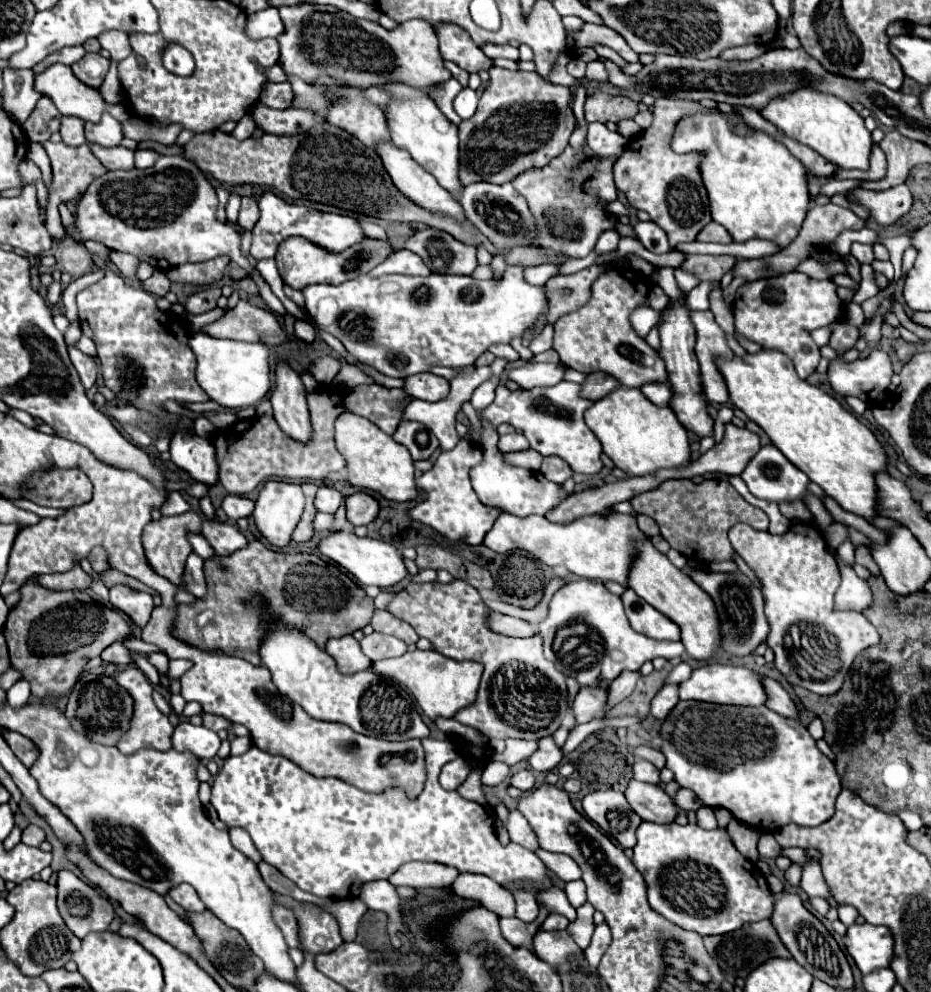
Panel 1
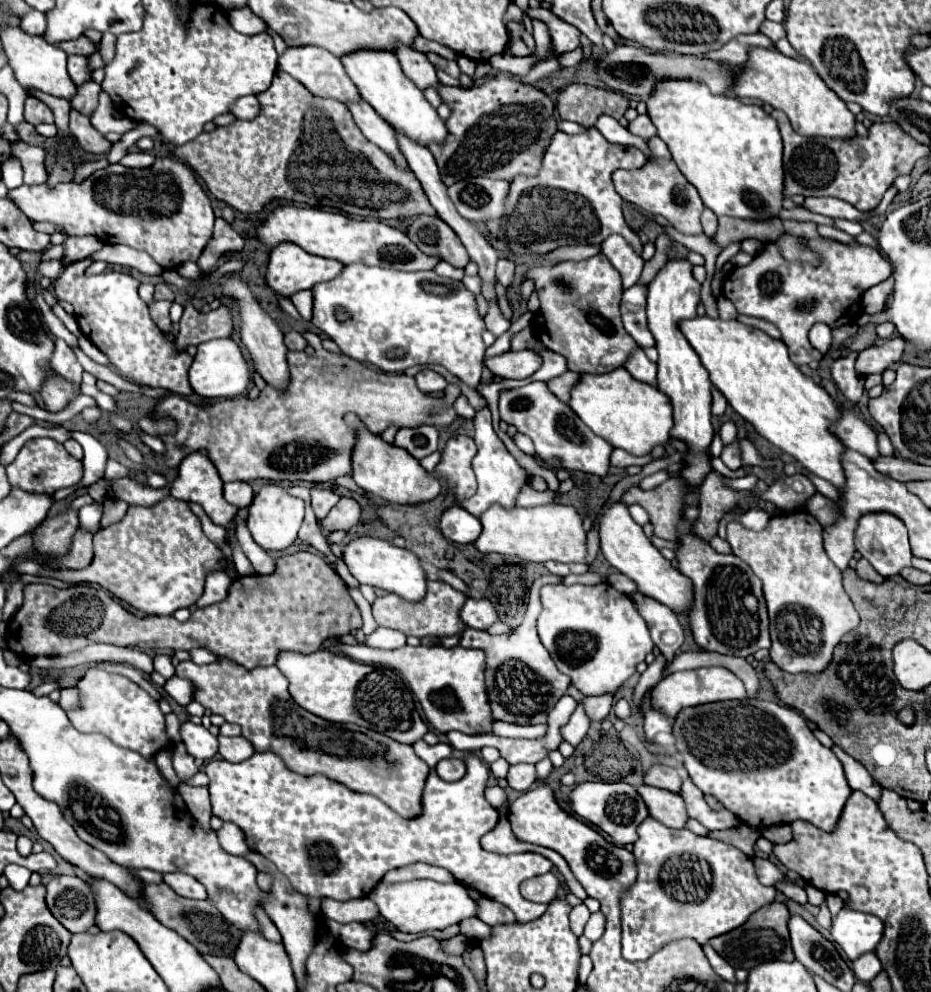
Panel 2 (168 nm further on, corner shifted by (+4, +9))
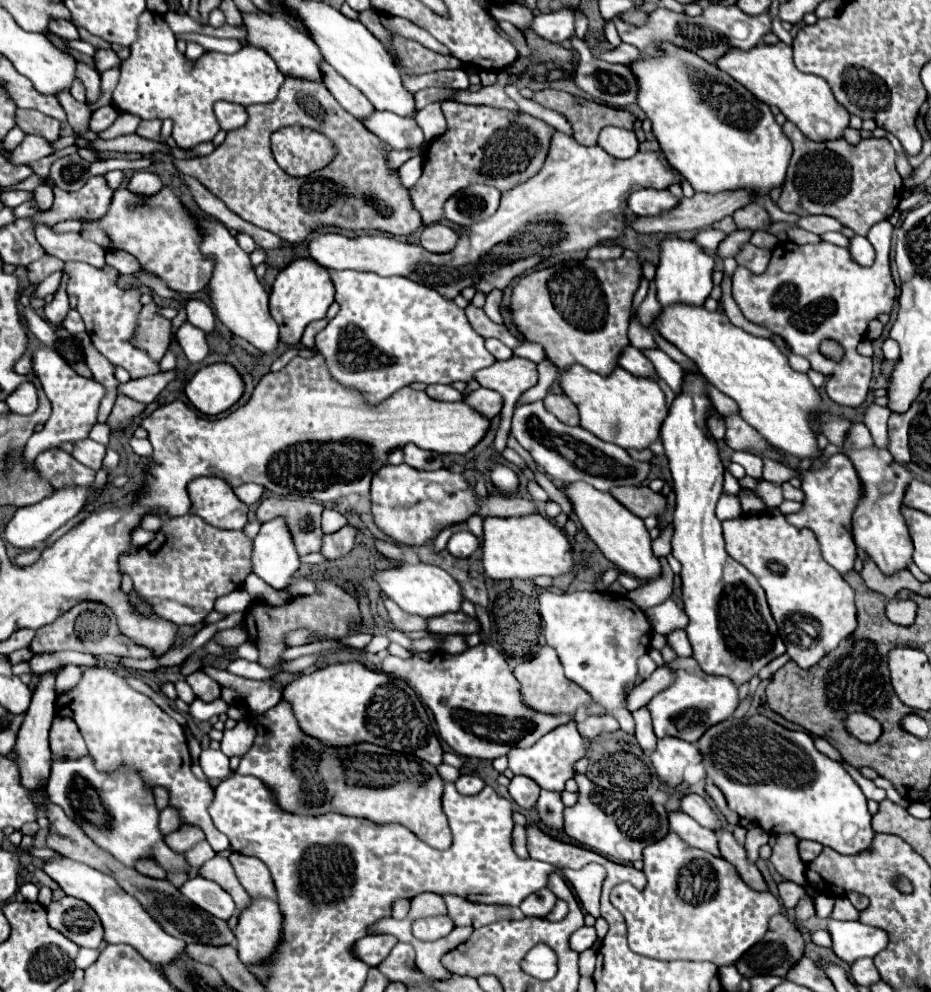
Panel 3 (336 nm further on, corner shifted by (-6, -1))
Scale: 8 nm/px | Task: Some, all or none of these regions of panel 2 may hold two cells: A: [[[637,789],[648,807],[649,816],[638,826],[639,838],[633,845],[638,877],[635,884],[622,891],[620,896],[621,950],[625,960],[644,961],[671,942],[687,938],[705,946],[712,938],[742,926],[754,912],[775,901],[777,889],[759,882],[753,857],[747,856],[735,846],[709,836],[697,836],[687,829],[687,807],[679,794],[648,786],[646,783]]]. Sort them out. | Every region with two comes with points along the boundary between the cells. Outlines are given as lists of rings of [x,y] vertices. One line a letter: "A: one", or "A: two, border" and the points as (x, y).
A: two, border (649, 816), (654, 817), (671, 828), (686, 829)

